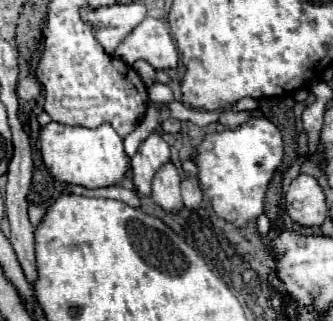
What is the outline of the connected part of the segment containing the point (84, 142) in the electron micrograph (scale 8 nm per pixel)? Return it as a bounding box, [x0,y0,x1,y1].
[38,122,130,188]

